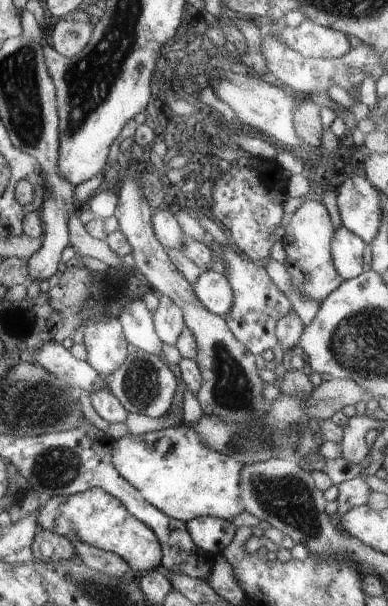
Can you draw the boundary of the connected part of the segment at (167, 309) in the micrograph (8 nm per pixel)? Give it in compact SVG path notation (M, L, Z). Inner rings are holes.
M160 295L159 299L159 307L153 313L155 331L163 344L175 346L186 327L183 311L179 310L179 307L165 295Z

